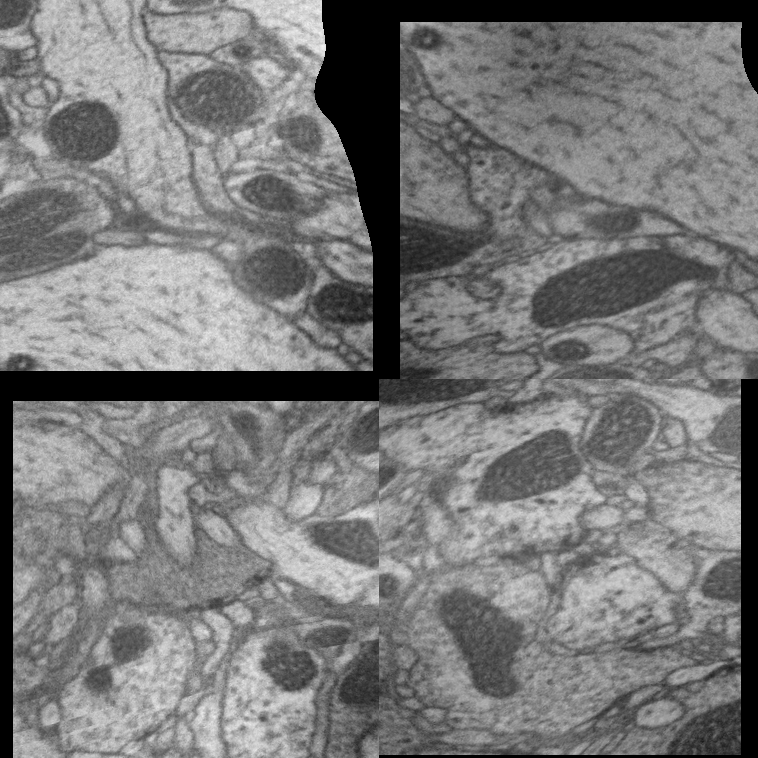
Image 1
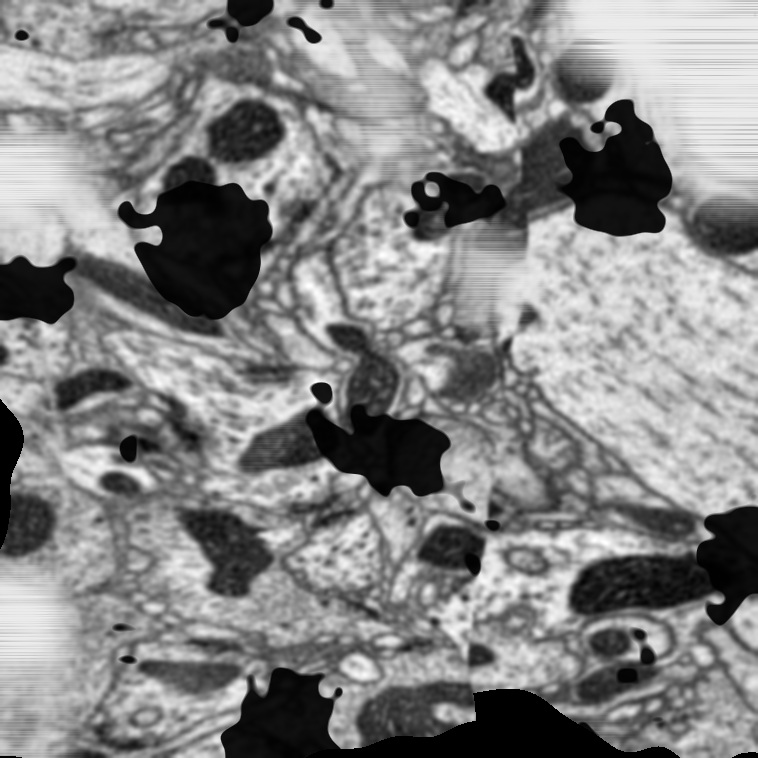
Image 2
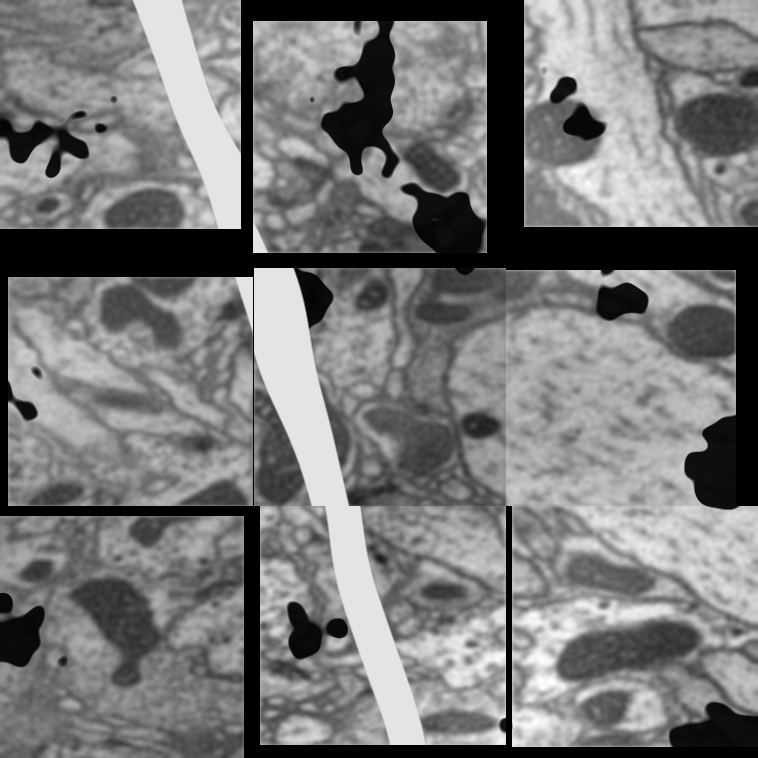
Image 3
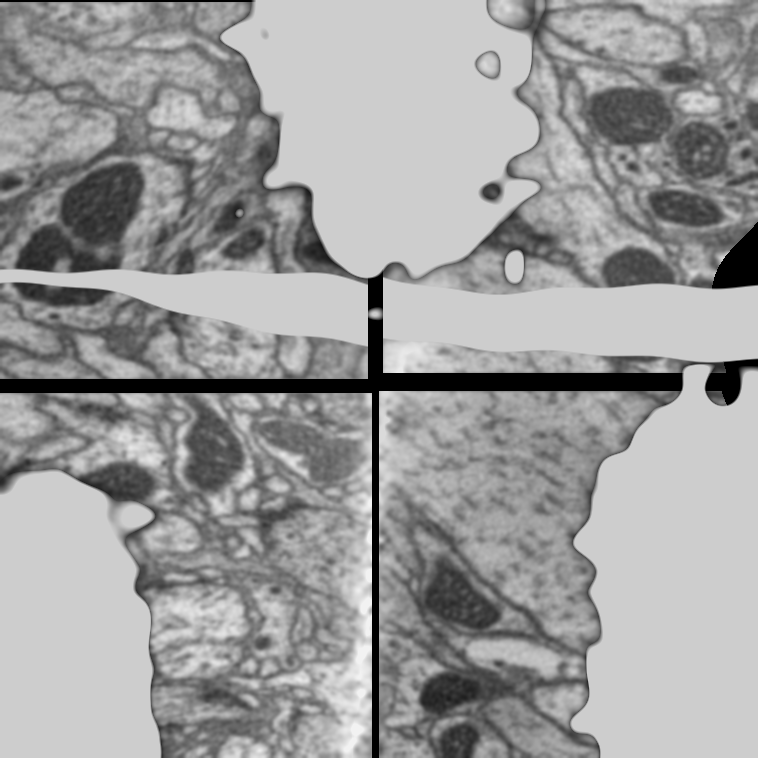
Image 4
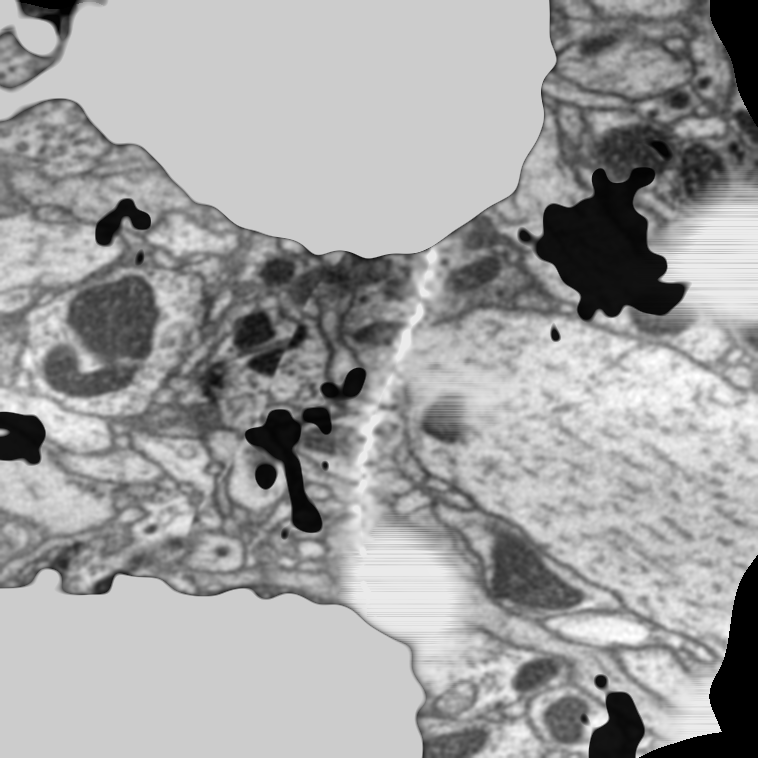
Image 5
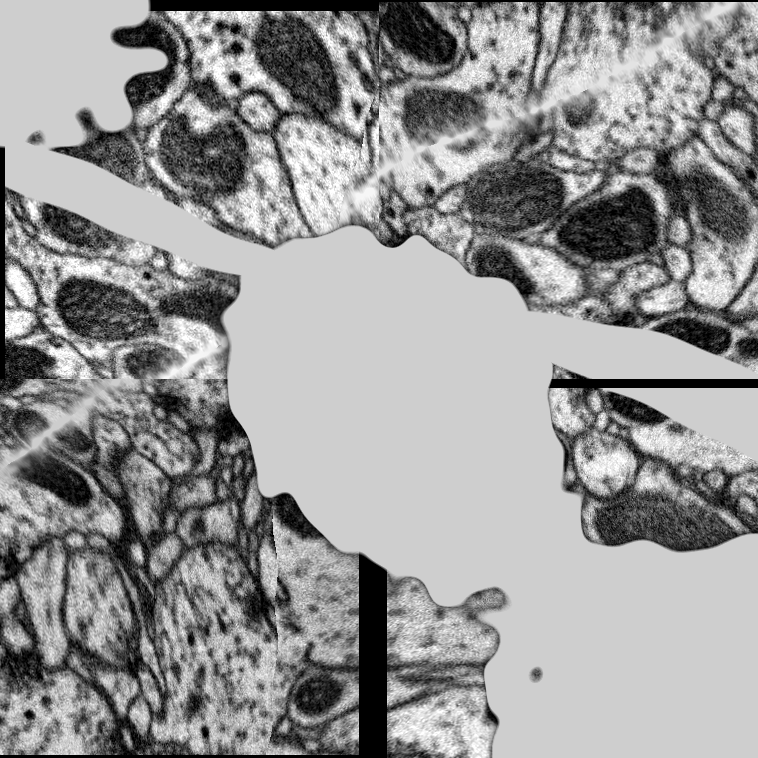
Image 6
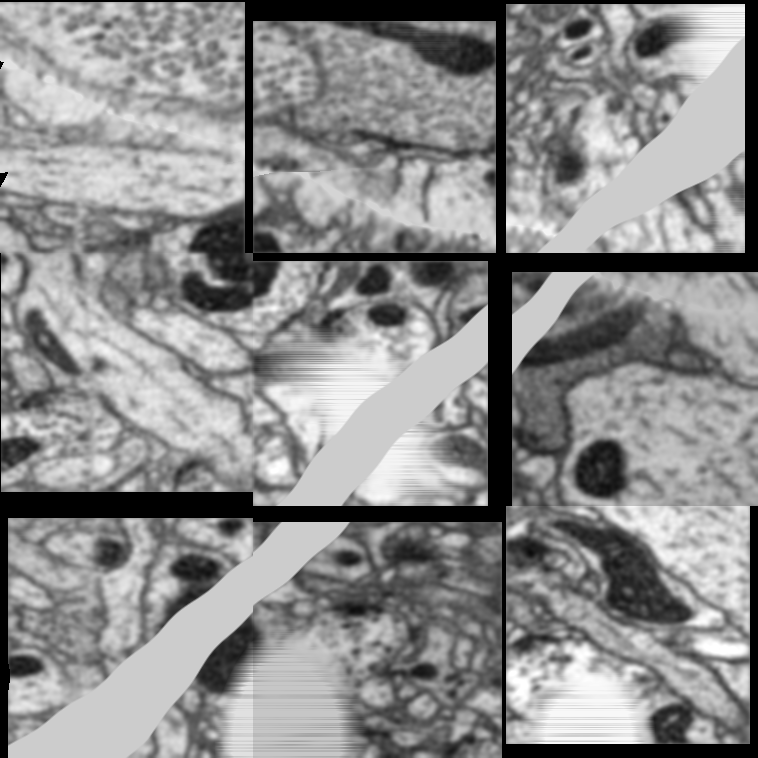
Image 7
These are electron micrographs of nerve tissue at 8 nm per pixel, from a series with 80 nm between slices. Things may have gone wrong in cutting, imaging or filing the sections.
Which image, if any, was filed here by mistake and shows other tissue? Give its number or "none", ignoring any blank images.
6

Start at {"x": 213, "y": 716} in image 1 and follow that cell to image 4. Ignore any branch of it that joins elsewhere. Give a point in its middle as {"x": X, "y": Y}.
{"x": 216, "y": 458}

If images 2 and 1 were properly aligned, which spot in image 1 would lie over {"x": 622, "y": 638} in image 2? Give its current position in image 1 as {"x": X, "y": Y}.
{"x": 585, "y": 346}

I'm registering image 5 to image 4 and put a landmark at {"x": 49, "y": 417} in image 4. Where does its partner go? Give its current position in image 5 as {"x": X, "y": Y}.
{"x": 97, "y": 498}

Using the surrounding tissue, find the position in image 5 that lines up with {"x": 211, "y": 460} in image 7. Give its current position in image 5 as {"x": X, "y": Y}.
{"x": 89, "y": 547}

